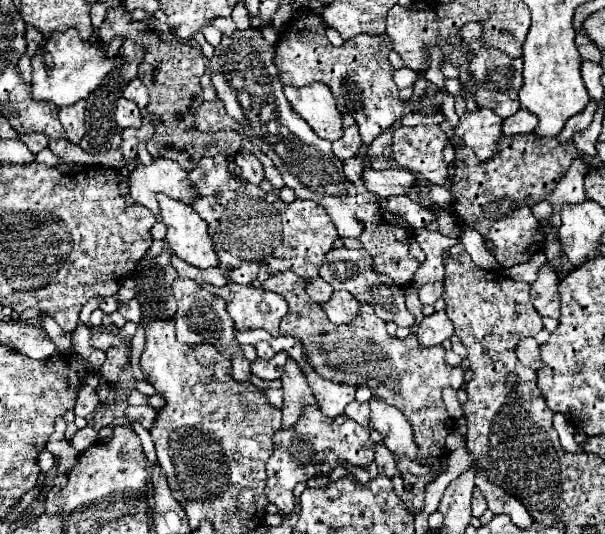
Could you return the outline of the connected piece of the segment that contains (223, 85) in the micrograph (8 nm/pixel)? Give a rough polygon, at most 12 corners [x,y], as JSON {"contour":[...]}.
{"contour":[[256,28],[210,60],[226,112],[298,198],[360,238],[356,186],[284,98]]}

